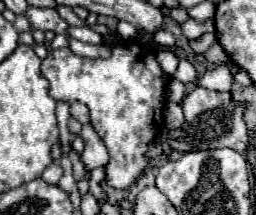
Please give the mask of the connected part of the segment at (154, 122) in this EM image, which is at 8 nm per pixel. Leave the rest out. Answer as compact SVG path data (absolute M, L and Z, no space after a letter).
M135 42L130 43L112 47L111 56L106 59L80 58L68 48L62 48L50 50L42 62L42 74L50 82L50 96L68 104L78 100L90 108L92 126L110 152L106 182L112 188L128 188L146 168L148 144L164 126L162 114L166 104L166 86L170 82L170 76L160 68L152 52L147 52Z

